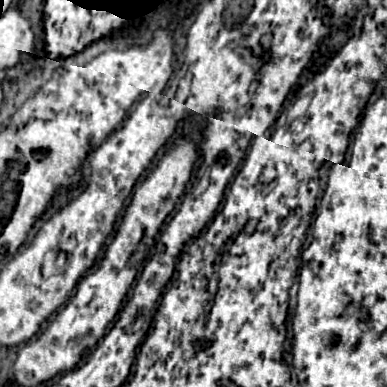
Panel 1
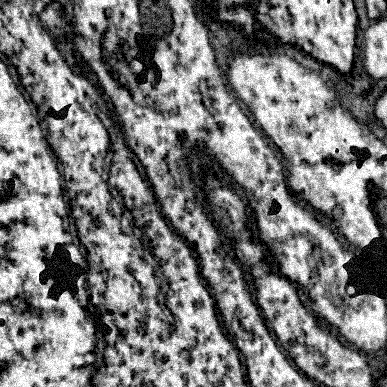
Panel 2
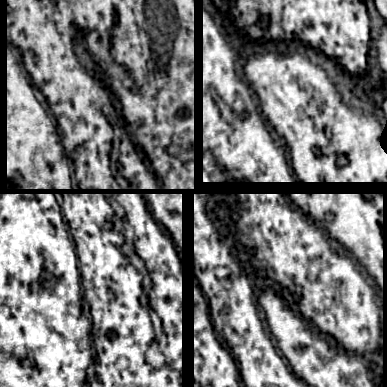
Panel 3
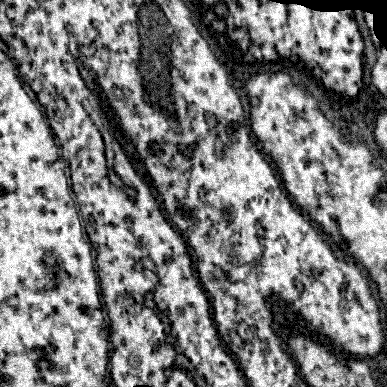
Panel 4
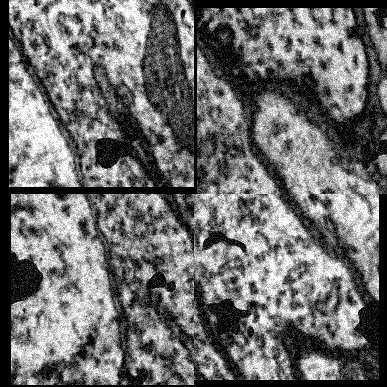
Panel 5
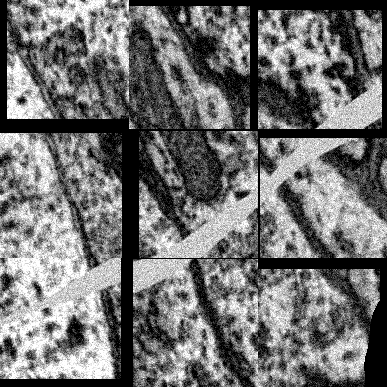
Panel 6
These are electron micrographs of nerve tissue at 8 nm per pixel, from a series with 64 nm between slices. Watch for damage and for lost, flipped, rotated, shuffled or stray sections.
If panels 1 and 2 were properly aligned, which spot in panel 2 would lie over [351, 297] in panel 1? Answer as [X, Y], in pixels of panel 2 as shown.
[28, 300]

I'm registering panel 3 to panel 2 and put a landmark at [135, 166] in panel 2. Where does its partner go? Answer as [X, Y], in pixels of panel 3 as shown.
[142, 161]

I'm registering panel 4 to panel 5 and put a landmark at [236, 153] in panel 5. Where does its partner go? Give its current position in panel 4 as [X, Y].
[233, 145]

